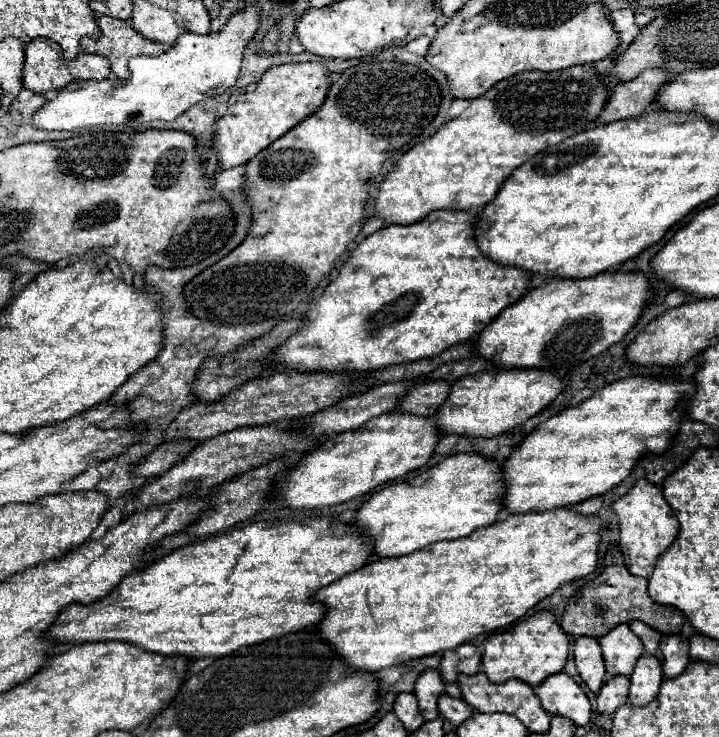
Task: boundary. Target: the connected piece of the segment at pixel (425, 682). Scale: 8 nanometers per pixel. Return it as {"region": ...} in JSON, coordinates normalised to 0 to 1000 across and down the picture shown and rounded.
{"region":[[[592,909],[590,915],[581,917],[576,942],[581,947],[581,961],[592,977],[606,977],[609,974],[609,947],[618,942],[618,925],[609,909]]]}

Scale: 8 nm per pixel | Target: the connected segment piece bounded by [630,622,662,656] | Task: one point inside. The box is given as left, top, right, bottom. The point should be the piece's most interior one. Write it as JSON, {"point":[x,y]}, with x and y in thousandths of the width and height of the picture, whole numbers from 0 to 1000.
{"point":[904,867]}

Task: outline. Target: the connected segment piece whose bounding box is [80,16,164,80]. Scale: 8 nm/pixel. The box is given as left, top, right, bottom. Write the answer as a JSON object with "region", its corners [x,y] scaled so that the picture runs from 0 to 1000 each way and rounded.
{"region":[[[153,22],[134,24],[134,33],[139,35],[142,49],[139,52],[117,52],[111,57],[114,71],[139,73],[153,81],[156,98],[167,109],[178,109],[178,81],[192,73],[203,76],[220,76],[228,71],[228,62],[220,57],[211,57],[206,52],[197,52],[178,27],[164,27]]]}

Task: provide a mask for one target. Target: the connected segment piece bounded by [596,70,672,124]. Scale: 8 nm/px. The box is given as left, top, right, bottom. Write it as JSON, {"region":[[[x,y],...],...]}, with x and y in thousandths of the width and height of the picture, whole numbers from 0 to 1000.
{"region":[[[898,95],[882,109],[854,117],[848,138],[829,168],[848,168],[898,152],[910,141],[910,125],[915,125],[926,109],[935,109],[935,100],[926,100],[924,95]]]}

